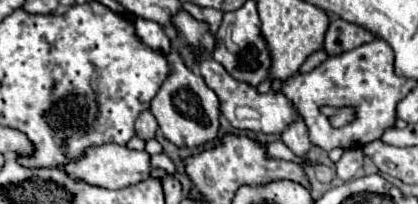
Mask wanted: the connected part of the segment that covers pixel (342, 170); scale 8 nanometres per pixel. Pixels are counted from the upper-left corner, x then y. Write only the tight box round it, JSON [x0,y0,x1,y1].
[336,149,364,181]

